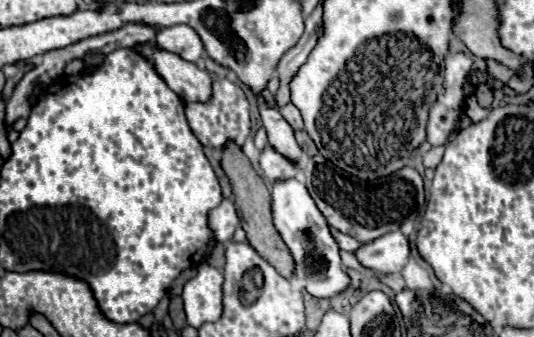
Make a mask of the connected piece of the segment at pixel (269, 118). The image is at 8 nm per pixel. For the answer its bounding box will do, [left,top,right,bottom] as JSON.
[258,97,302,163]

